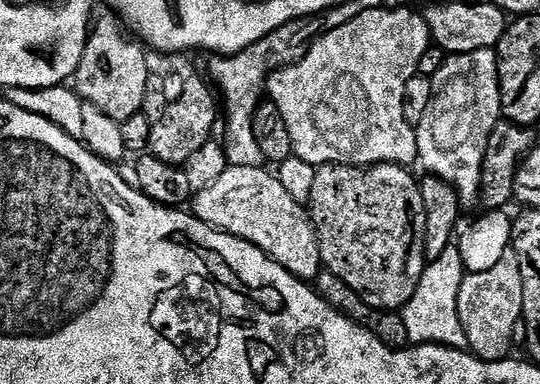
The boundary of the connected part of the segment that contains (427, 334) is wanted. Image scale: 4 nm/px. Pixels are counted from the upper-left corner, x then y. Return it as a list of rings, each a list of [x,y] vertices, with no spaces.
[[[454,242],[446,246],[440,255],[433,257],[422,269],[416,293],[400,312],[410,343],[416,346],[442,344],[450,348],[466,348],[467,335],[460,326],[458,308],[459,288],[465,275],[466,269],[459,248]]]

